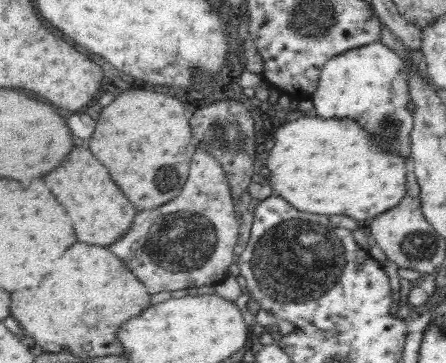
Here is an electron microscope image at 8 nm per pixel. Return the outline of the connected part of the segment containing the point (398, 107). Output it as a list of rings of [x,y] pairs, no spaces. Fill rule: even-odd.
[[[379,41],[346,50],[325,62],[319,74],[318,88],[311,96],[316,116],[322,119],[352,119],[376,136],[376,142],[400,157],[411,159],[410,134],[412,112],[408,110],[410,94],[405,62]]]

